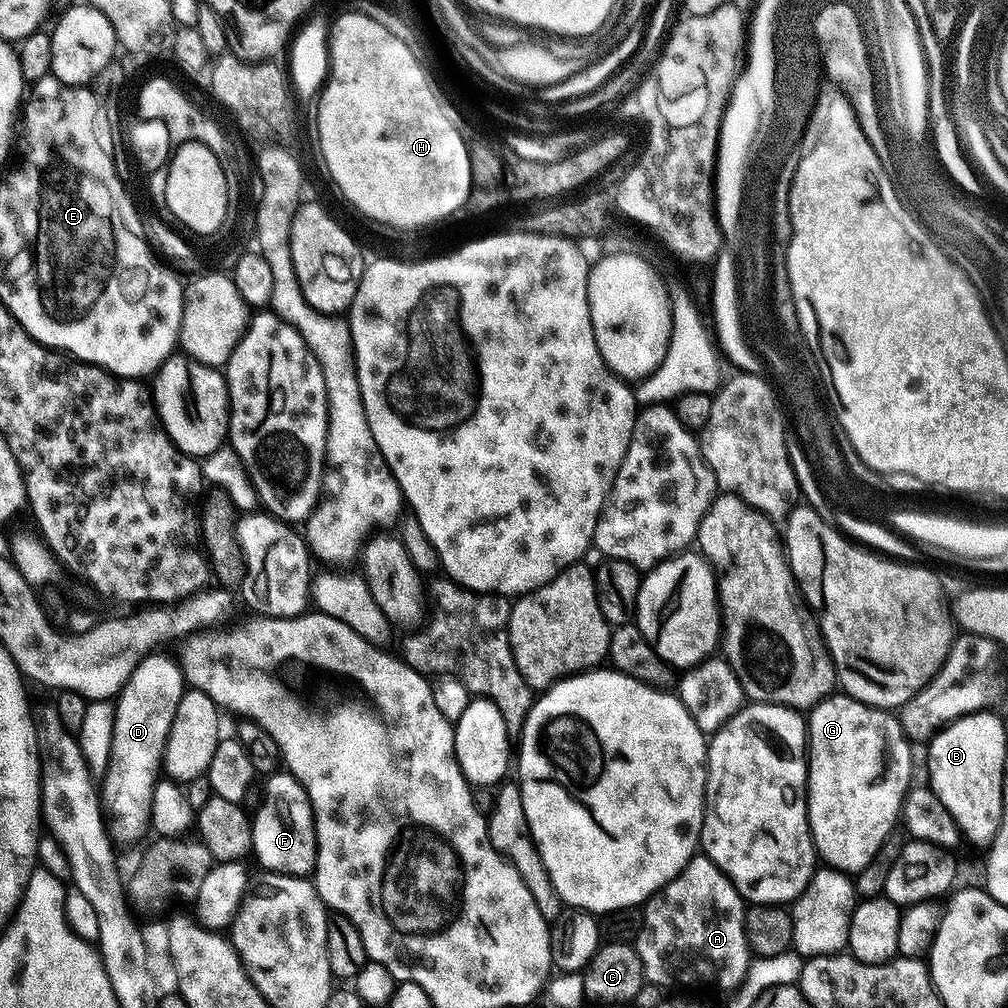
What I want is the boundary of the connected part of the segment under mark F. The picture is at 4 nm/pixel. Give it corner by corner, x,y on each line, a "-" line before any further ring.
287,770
267,777
264,797
252,816
251,855
269,873
307,877
316,867
316,827
306,790

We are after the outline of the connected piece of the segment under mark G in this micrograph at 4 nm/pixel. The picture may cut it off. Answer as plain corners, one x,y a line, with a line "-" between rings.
833,694
827,696
825,700
820,700
807,713
806,727
808,730
808,747
806,755
808,757
808,821
812,831
812,841
816,847
817,857
827,867
836,868
840,872
855,874
868,865
878,854
878,850
886,843
897,827
902,816
904,800
908,797
909,788
913,787
911,776
911,748
908,736
901,728
899,719
887,708
875,708
869,704
863,704
854,699
853,696
843,694

